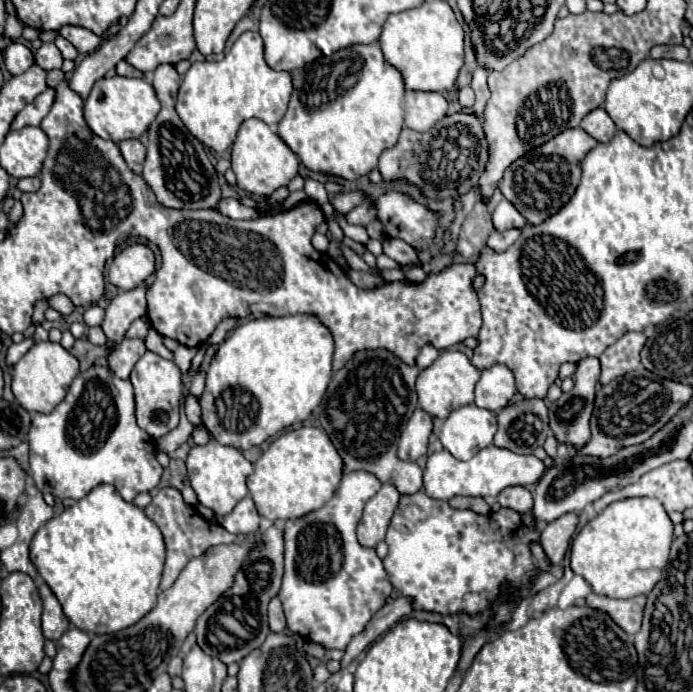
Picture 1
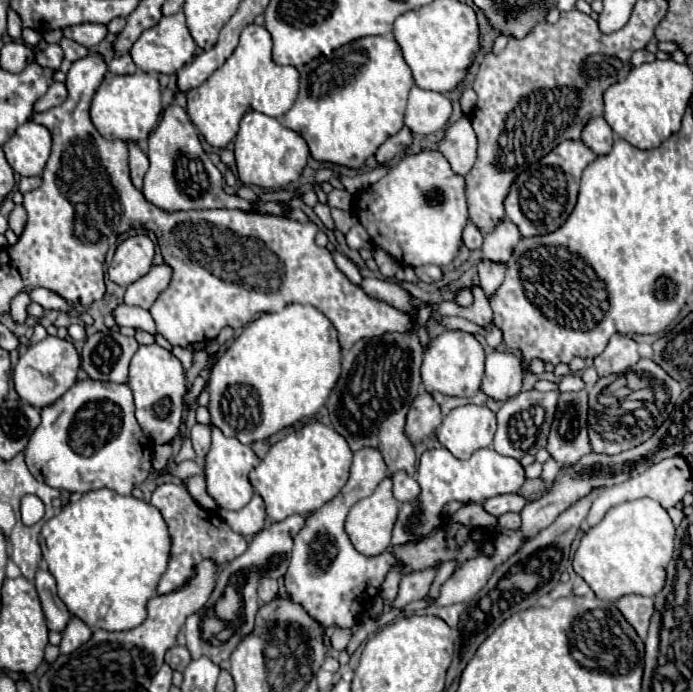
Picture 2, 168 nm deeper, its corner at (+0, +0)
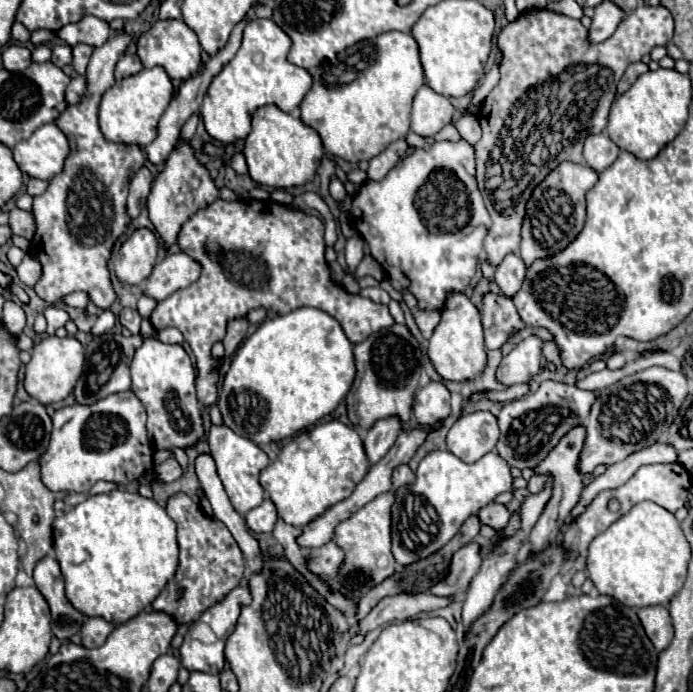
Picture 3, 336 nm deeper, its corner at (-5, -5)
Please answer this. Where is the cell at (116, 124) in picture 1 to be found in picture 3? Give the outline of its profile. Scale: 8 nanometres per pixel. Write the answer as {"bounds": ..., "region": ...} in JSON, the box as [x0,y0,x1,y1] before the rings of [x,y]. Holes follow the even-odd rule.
{"bounds":[100,67,174,147],"region":[[[162,67],[142,69],[140,73],[116,81],[100,103],[100,129],[112,143],[134,143],[146,147],[158,135],[158,121],[174,95],[174,85]]]}

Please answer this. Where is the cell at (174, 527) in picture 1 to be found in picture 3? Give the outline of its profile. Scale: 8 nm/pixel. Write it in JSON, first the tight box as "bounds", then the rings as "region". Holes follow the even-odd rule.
{"bounds":[150,493,244,627],"region":[[[176,493],[168,499],[166,513],[178,525],[178,545],[180,545],[180,565],[174,579],[164,587],[164,591],[150,605],[152,611],[162,611],[170,615],[178,627],[194,623],[206,609],[220,603],[234,587],[244,579],[244,557],[226,525],[214,517],[208,517],[200,511],[198,503],[184,495]]]}

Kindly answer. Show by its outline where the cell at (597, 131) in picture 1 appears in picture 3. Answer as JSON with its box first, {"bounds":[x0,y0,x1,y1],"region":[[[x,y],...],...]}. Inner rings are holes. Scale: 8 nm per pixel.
{"bounds":[584,133,620,173],"region":[[[600,133],[594,137],[586,137],[584,141],[584,163],[594,169],[596,173],[602,173],[606,167],[610,167],[616,157],[618,157],[620,149],[614,141],[610,141],[608,135]]]}

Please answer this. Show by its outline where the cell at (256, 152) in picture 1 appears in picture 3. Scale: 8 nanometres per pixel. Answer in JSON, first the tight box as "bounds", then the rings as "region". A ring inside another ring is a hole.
{"bounds":[244,105,324,189],"region":[[[262,105],[252,115],[252,131],[246,137],[244,155],[250,177],[256,183],[276,189],[290,189],[314,179],[324,149],[320,135],[312,127],[304,125],[302,119],[280,111],[276,105]]]}

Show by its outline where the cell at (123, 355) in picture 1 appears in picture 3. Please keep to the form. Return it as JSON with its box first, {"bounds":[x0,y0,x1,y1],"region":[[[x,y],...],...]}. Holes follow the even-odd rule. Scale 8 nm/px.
{"bounds":[74,331,142,405],"region":[[[112,331],[94,337],[86,347],[84,373],[80,375],[80,379],[74,387],[76,403],[92,405],[92,403],[96,403],[96,401],[100,401],[112,393],[128,391],[130,389],[130,361],[132,361],[134,351],[138,349],[140,343],[142,343],[140,335],[124,337],[122,333],[112,333]]]}

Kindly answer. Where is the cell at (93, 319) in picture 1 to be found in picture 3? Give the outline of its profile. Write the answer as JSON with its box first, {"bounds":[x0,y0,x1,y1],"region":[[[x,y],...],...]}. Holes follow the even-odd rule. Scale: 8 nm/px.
{"bounds":[138,295,158,317],"region":[[[142,295],[142,299],[138,301],[138,313],[142,317],[150,317],[150,313],[154,311],[154,307],[158,305],[158,301],[154,297],[148,297],[148,295]]]}

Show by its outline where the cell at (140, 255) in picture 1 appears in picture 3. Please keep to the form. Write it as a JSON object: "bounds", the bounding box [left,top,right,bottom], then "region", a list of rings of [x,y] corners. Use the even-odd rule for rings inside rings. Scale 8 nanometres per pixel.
{"bounds":[114,229,158,285],"region":[[[136,229],[120,247],[114,271],[118,279],[130,285],[140,285],[148,279],[158,257],[158,239],[150,229]]]}

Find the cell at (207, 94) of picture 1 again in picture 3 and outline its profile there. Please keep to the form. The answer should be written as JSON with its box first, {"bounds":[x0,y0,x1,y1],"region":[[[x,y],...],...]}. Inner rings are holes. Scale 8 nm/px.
{"bounds":[200,17,312,143],"region":[[[254,17],[254,19],[246,21],[244,33],[242,33],[242,45],[240,45],[238,53],[234,55],[232,61],[228,61],[224,65],[224,69],[218,75],[212,77],[212,81],[208,85],[208,91],[204,95],[202,107],[200,107],[206,131],[210,133],[212,139],[216,139],[218,143],[234,143],[236,139],[244,139],[248,135],[248,131],[250,131],[252,113],[262,105],[276,103],[282,111],[290,113],[292,109],[296,109],[302,103],[304,95],[312,87],[312,75],[306,69],[296,67],[296,65],[292,65],[288,61],[290,45],[292,45],[292,39],[272,19]]]}

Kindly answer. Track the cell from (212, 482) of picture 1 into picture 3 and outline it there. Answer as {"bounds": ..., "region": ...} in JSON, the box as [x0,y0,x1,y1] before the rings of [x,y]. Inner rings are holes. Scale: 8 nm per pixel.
{"bounds":[208,425,268,515],"region":[[[214,425],[208,433],[208,443],[210,443],[210,455],[216,463],[218,477],[224,485],[224,491],[228,493],[232,507],[240,515],[246,515],[250,509],[254,509],[256,505],[260,505],[264,501],[264,489],[258,483],[258,475],[268,465],[268,455],[254,441],[236,435],[226,425],[222,425],[222,427]]]}

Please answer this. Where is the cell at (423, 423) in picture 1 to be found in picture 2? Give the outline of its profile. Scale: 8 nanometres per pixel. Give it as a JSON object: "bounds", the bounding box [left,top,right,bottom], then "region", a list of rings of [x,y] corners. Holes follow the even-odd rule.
{"bounds":[405,392,443,444],"region":[[[423,392],[411,404],[411,410],[407,414],[405,434],[411,440],[411,444],[419,444],[419,442],[427,440],[431,434],[435,434],[441,420],[443,420],[443,416],[441,416],[439,404],[433,400],[433,396]]]}

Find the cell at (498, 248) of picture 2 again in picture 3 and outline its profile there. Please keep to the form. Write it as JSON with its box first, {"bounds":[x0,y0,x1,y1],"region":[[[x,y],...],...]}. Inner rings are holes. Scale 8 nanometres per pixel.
{"bounds":[496,255,526,297],"region":[[[510,255],[496,267],[496,285],[506,297],[514,297],[524,281],[526,267],[518,255]]]}

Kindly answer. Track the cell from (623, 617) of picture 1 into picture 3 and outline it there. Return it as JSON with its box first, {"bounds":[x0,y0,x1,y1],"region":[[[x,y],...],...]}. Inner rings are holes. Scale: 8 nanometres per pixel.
{"bounds":[638,605,674,653],"region":[[[662,605],[642,607],[642,609],[638,609],[638,617],[642,621],[642,627],[646,629],[646,635],[658,649],[658,653],[664,651],[674,637],[674,627],[672,627],[668,609]]]}

